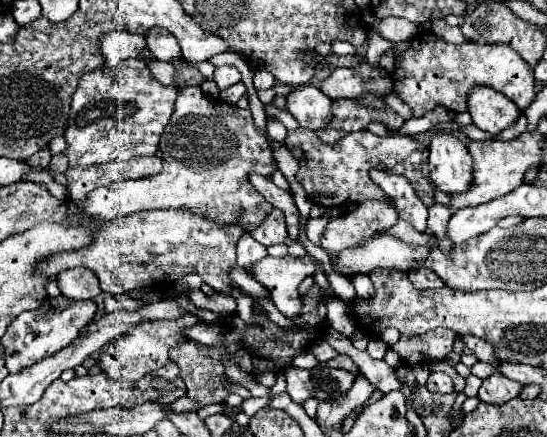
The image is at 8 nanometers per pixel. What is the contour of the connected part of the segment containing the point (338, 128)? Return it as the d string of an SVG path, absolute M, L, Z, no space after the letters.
M363 93L359 99L333 103L333 119L317 129L317 135L325 143L335 143L344 135L367 129L369 123L383 123L387 129L401 129L405 119L387 107L381 95Z

